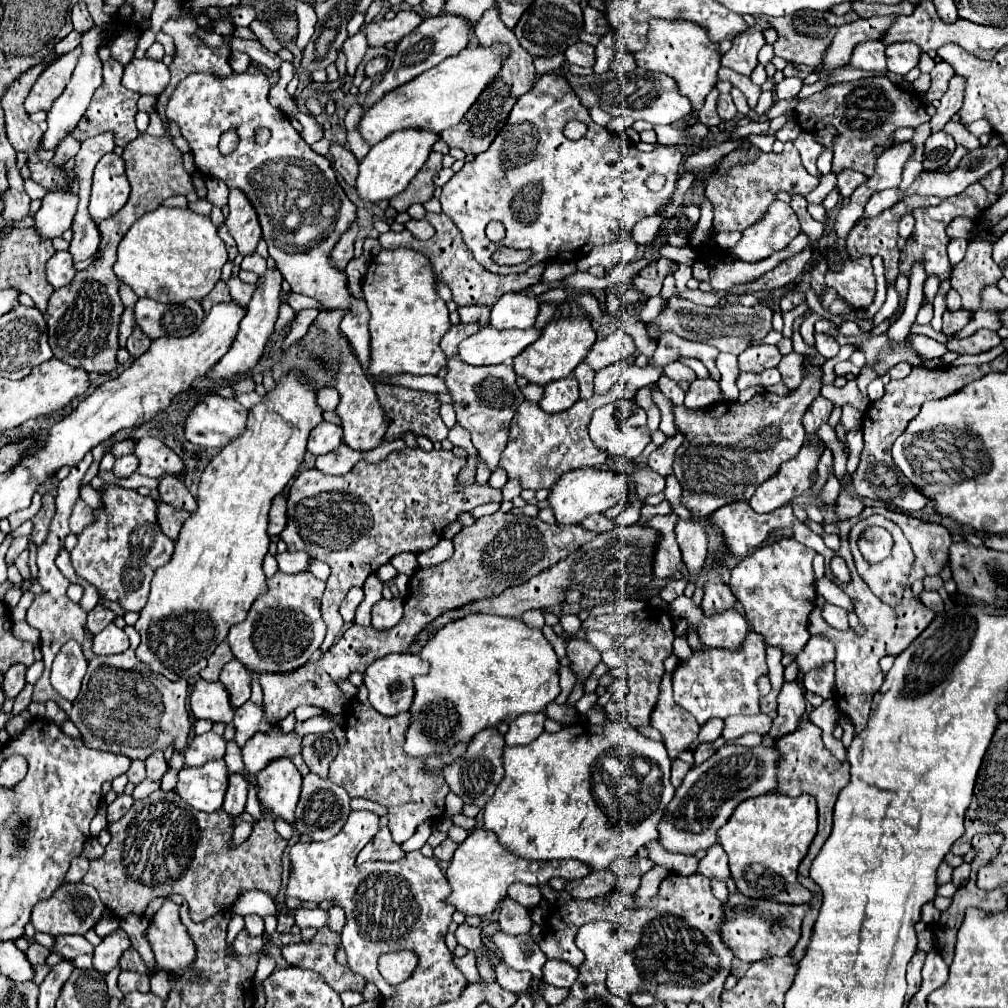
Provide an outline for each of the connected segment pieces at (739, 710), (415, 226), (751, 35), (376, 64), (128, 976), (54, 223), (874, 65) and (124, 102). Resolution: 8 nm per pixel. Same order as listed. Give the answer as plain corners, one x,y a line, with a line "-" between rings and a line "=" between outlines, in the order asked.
749,630
743,644
735,650
701,646
701,650
693,650
689,660
681,660
673,672
673,698
681,708
689,710
699,724
705,724
709,718
725,720
733,714
753,716
761,714
761,692
757,690
761,676
767,676
765,638
=
409,220
405,228
413,234
413,238
419,238
419,240
427,240
433,236
433,226
427,220
=
757,18
755,26
749,26
743,34
739,34
733,40
731,50
723,54
721,64
731,68
731,70
735,70
735,72
739,72
739,74
749,76
753,72
753,68
757,66
757,52
765,44
763,32
767,28
771,28
771,24
761,20
761,18
=
383,54
383,56
375,56
373,60
367,62
367,66
365,66
365,74
367,74
369,78
373,78
375,74
385,72
385,66
387,66
387,56
385,56
385,54
=
123,970
119,974
119,980
117,980
117,986
123,994
127,992
147,992
149,990
149,976
147,974
139,974
139,972
127,972
=
51,190
35,214
35,230
47,240
61,236
71,228
75,208
77,194
73,190
=
863,42
853,50
851,66
861,70
885,70
885,44
883,42
=
109,58
103,64
103,84
99,86
99,90
95,90
93,100
91,100
85,116
79,120
79,126
71,132
71,136
75,140
85,140
85,138
91,138
91,136
97,136
97,134
103,134
103,132
111,132
115,136
115,146
125,146
139,136
137,126
135,126
139,94
123,88
121,76
123,76
123,64

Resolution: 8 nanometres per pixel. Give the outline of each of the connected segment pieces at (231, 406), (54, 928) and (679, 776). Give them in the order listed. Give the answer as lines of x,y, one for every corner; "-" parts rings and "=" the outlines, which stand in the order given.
205,394
185,420
185,440
203,448
223,448
243,434
247,410
233,398
=
65,882
63,886
59,886
59,890
55,890
55,894
43,902
39,902
33,908
31,914
31,924
37,932
45,932
51,936
65,936
65,934
85,934
87,930
91,930
103,916
103,902
99,900
99,894
95,892
93,886
77,882
=
675,758
673,760
673,764
671,764
671,784
677,788
679,784
681,784
681,780
683,780
683,776
689,772
689,764
685,764
685,762
681,762
679,758

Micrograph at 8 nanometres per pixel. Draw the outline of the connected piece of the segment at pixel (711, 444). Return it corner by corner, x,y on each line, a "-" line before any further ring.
807,360
807,374
801,382
801,386
797,390
791,390
789,396
781,398
769,392
757,394
753,396
749,402
729,402
729,400
721,400
713,406
701,408
701,410
689,410
685,406
673,406
673,416
675,416
675,426
677,430
685,436
683,444
677,448
675,452
675,462
673,462
673,474
677,476
679,484
683,486
683,504
699,518
705,518
709,514
713,514
715,510
719,510
723,506
723,502
733,502
737,496
737,478
749,478
751,480
751,488
765,482
767,478
771,478
773,474
779,472
779,466
787,460
791,460
799,448
803,446
805,440
805,432
803,432
803,424
801,418
805,414
805,410
809,408
809,404
813,402
815,396
819,396
819,388
821,388
821,368
815,368
809,364

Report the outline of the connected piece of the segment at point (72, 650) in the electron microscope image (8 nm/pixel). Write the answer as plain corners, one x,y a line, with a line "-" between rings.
69,640
53,660
51,684
67,700
79,694
83,677
87,670
87,659
83,656
79,642

